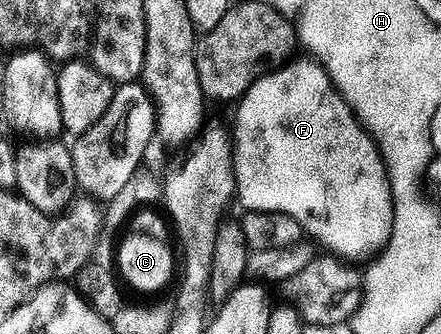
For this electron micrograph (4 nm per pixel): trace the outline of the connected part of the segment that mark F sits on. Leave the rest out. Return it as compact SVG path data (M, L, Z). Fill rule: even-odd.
M313 59L306 61L291 60L280 69L273 69L270 73L265 73L260 79L248 87L248 91L237 102L238 110L234 113L234 129L232 128L232 148L234 150L234 184L236 186L236 197L242 200L242 209L249 211L276 211L277 213L287 213L300 223L303 234L311 242L323 245L323 250L329 251L335 258L350 259L346 257L366 257L369 253L377 254L385 250L390 244L392 235L392 223L394 222L394 204L390 194L390 180L386 178L386 164L382 161L380 151L376 143L370 138L365 127L355 117L354 112L347 105L346 100L338 94L338 88L330 82L330 76L324 71L324 67Z

